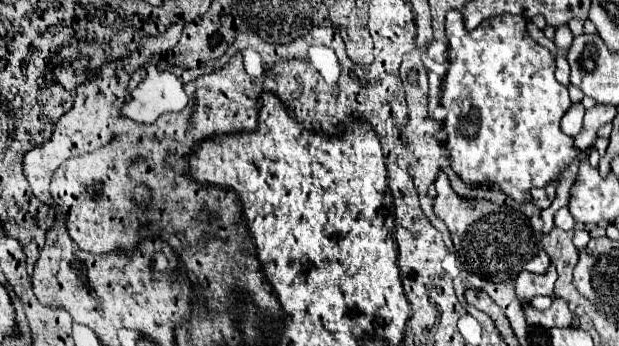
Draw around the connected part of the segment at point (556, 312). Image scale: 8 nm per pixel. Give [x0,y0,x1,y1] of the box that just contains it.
[526,298,572,328]

